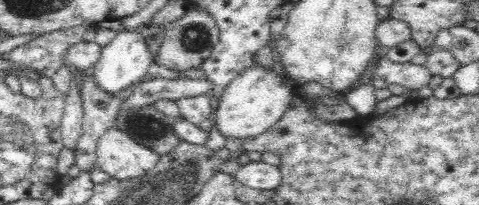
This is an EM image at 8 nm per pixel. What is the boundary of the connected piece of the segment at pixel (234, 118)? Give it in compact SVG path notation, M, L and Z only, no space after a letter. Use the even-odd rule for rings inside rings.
M255 66L245 69L237 79L218 89L218 99L214 101L213 120L219 135L223 135L225 139L243 141L255 139L257 135L269 131L293 101L289 88L289 82L280 79L273 71L269 72L265 68L255 68Z

